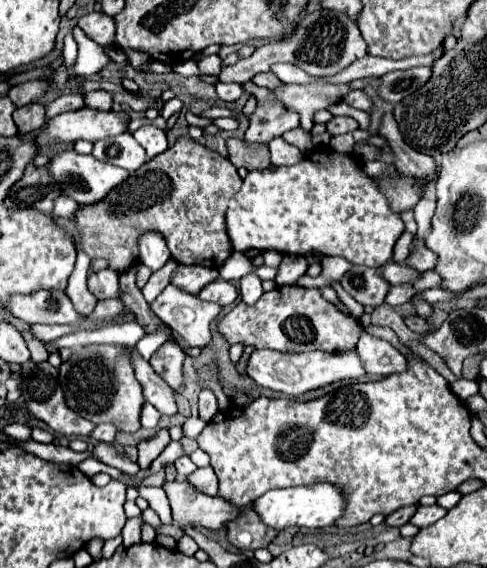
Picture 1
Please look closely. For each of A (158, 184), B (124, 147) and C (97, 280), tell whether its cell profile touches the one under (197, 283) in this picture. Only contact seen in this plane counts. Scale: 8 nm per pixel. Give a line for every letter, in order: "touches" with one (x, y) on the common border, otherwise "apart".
A: touches (198, 264)
B: apart
C: apart

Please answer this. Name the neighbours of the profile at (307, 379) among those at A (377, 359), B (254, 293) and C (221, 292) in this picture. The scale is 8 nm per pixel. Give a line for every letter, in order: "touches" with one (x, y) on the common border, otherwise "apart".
A: touches (361, 361)
B: apart
C: apart

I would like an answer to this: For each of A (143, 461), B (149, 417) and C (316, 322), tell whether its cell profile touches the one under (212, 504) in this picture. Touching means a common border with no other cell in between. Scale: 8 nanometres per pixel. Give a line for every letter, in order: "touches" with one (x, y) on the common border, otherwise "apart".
A: apart
B: apart
C: apart

